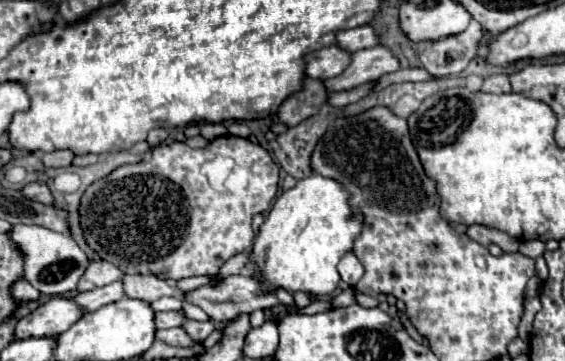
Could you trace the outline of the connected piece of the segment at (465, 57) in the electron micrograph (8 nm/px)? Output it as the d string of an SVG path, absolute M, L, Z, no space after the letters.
M471 20L465 32L457 36L443 38L439 42L427 44L419 52L421 66L433 76L433 78L445 78L445 76L457 76L467 68L467 64L475 58L479 44L481 44L483 32L479 22Z

